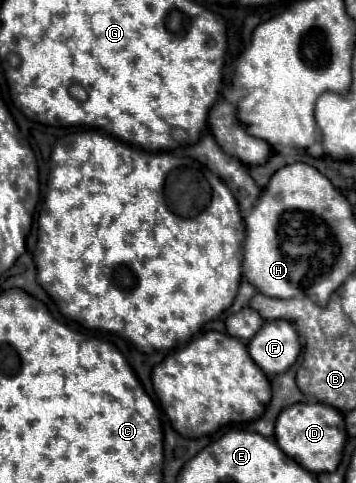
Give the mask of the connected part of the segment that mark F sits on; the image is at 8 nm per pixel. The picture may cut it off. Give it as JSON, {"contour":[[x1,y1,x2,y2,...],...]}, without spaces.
{"contour":[[288,320,264,322,264,326,248,342,248,352,264,370,264,374,274,376,286,372,300,354,300,342,294,324]]}

